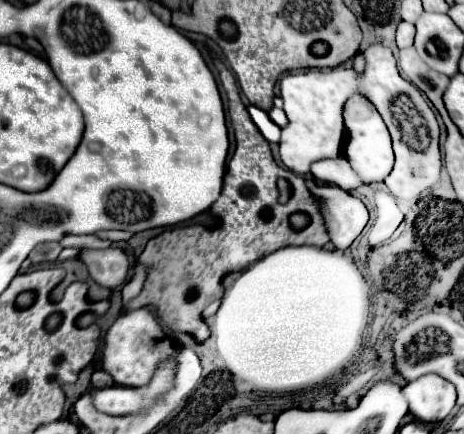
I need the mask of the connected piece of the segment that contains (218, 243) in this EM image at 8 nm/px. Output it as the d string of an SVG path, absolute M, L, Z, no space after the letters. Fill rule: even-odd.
M209 49L211 61L219 71L219 81L227 93L229 117L235 133L235 153L229 161L229 175L217 201L217 209L225 211L221 215L223 223L215 231L205 229L203 225L189 225L179 229L167 229L161 235L153 237L139 261L147 265L147 279L141 293L127 303L127 311L153 305L159 319L175 333L189 333L195 341L205 341L209 337L209 327L203 321L203 309L213 301L223 297L223 275L231 271L243 271L257 259L277 251L283 245L315 245L323 247L329 241L321 207L315 197L311 197L301 175L291 173L289 169L277 167L273 161L269 143L259 133L257 125L251 121L235 83L233 73L221 63L221 59ZM283 177L289 183L287 203L279 201L277 179ZM293 213L305 213L309 225L303 229L293 229L289 217Z

